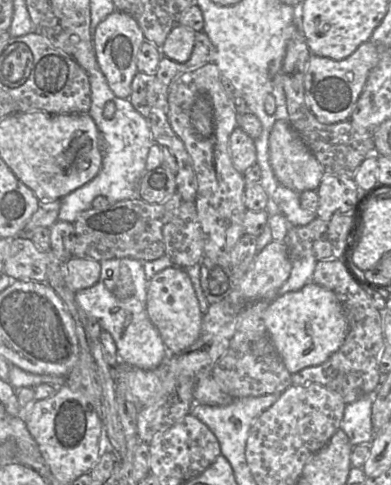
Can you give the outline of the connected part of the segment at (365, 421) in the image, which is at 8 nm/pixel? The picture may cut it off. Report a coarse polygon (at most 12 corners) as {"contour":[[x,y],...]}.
{"contour":[[374,396],[346,404],[340,429],[352,446],[374,439]]}

